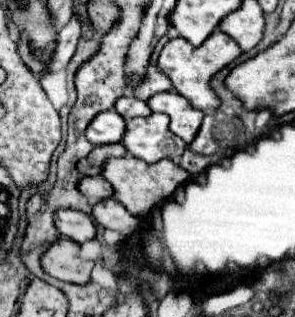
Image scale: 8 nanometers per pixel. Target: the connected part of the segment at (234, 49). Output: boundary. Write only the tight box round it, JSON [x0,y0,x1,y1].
[157,30,241,114]

